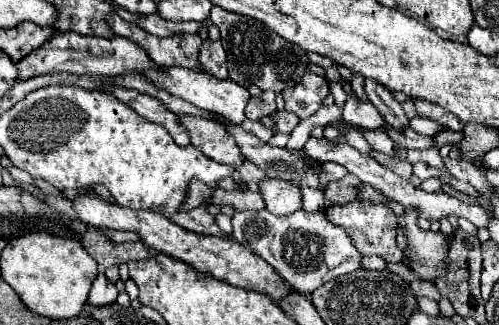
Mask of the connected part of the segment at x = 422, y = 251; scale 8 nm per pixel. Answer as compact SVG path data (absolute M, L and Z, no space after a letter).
M406 209L406 231L408 231L408 259L410 269L416 271L424 281L434 281L444 273L444 257L448 253L448 237L440 231L422 231L416 225L418 213Z

